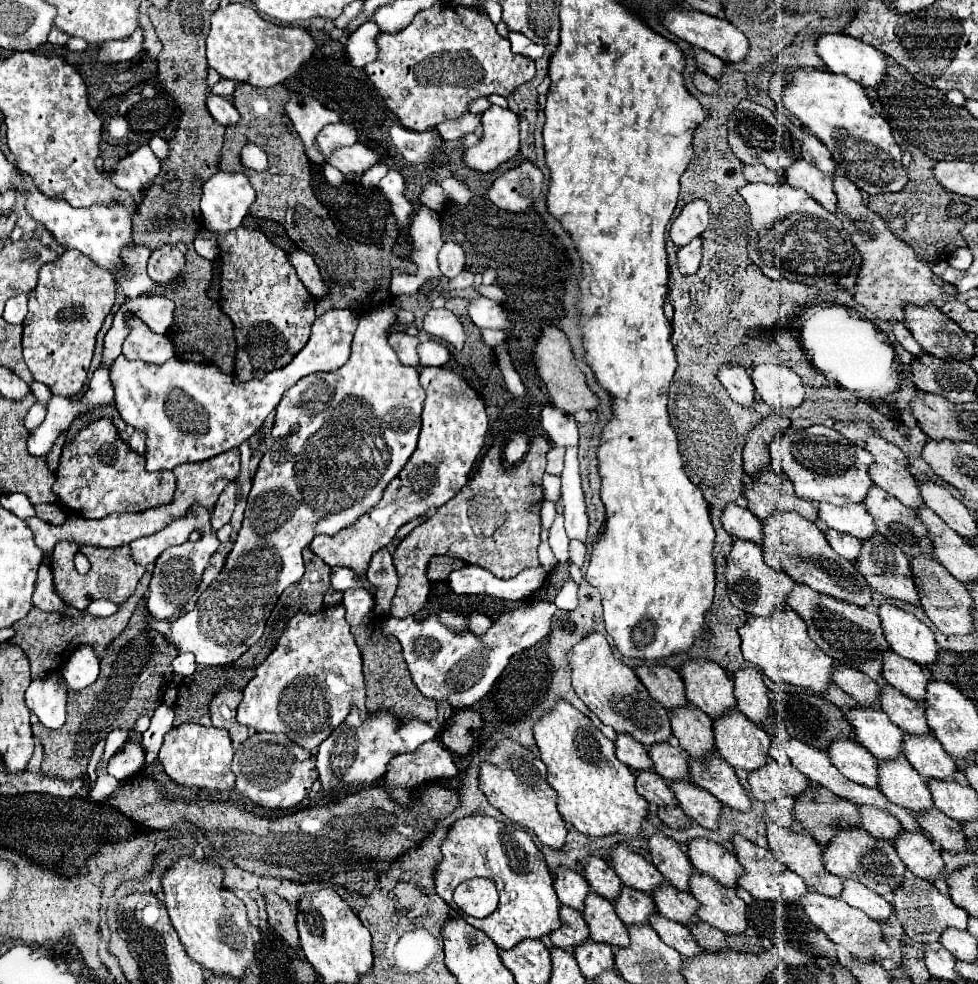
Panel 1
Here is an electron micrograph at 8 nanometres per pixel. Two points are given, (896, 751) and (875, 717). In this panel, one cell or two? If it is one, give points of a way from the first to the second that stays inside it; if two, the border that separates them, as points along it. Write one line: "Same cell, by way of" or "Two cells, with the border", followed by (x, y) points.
Same cell, by way of (880, 731)

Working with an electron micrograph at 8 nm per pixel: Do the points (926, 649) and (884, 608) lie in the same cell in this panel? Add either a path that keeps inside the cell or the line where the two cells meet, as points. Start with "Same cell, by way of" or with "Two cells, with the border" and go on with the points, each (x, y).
Same cell, by way of (922, 648)

